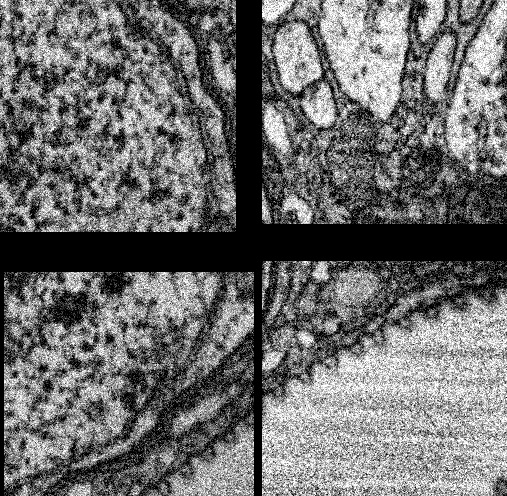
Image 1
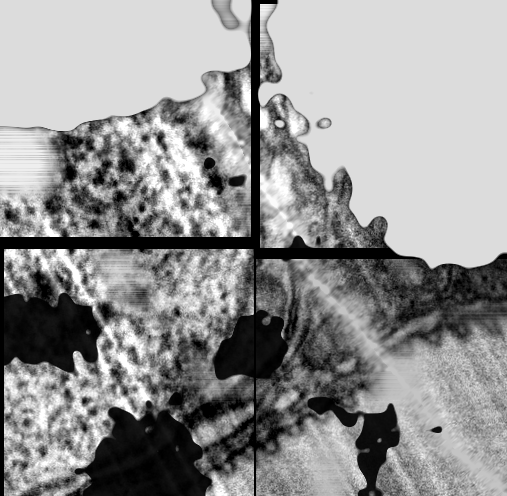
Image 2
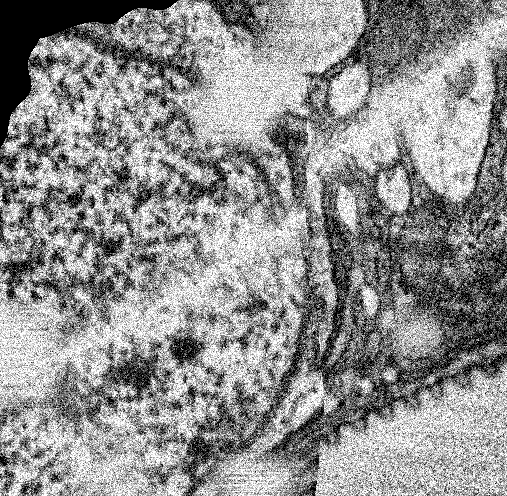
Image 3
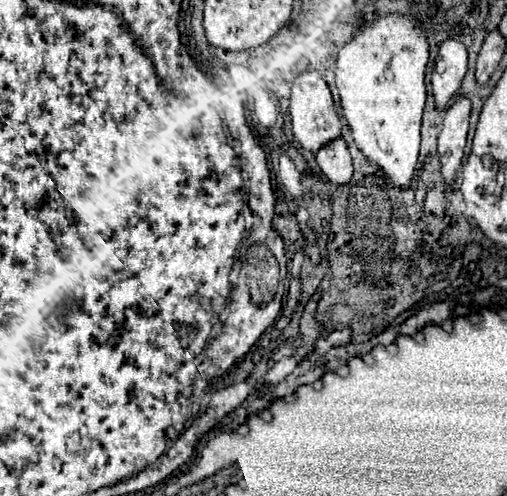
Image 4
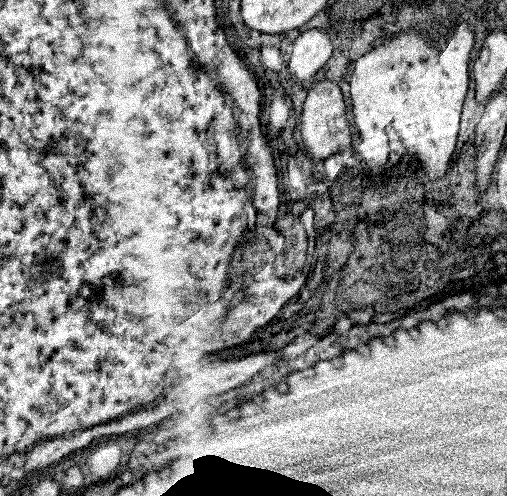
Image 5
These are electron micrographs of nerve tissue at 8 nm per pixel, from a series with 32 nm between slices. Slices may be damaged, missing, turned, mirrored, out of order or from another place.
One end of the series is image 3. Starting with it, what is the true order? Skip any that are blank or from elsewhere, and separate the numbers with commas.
3, 1, 2, 4, 5

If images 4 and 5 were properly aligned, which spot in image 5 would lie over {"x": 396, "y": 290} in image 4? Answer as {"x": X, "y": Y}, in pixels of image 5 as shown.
{"x": 423, "y": 274}

